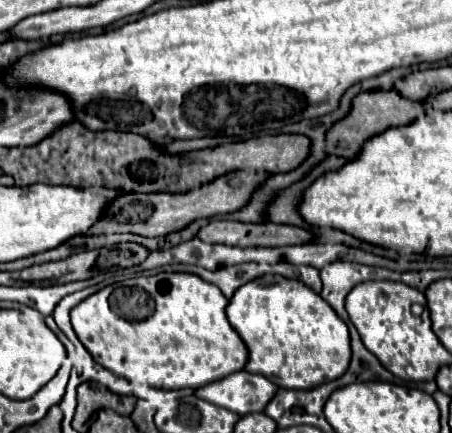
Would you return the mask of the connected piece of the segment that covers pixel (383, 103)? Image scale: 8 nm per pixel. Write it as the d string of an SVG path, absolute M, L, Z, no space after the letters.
M377 90L377 92L363 92L363 94L353 98L351 114L345 120L341 120L341 122L337 122L337 124L333 124L329 128L327 138L325 138L325 150L327 150L327 154L335 154L335 156L343 156L343 158L351 160L351 158L359 156L363 144L369 138L373 138L373 136L377 136L377 134L393 128L393 126L407 126L421 112L423 112L423 106L419 102L413 102L413 100L405 98L397 90L389 90L389 92L381 92L381 90Z

